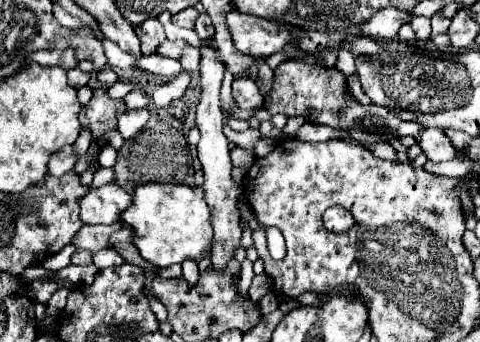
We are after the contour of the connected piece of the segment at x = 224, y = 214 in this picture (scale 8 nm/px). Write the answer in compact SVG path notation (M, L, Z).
M213 37L205 39L203 45L199 47L201 51L201 63L199 63L199 83L201 83L201 101L197 105L197 127L201 131L201 141L197 145L199 151L199 161L205 173L205 201L211 207L213 213L213 229L215 229L215 243L211 247L211 263L213 269L221 271L221 267L225 267L225 263L229 263L229 259L235 255L235 249L241 247L241 227L239 227L239 211L237 211L237 203L239 197L243 193L241 185L235 183L231 179L231 159L229 159L229 141L223 135L223 111L221 111L221 103L219 103L219 91L221 91L221 81L223 81L223 73L225 73L225 65L223 61L217 57L217 49L211 45Z

